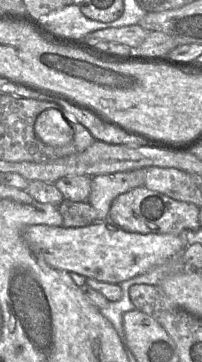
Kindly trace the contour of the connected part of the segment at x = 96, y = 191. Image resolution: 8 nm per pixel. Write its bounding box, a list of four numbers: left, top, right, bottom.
[88,168,145,221]

